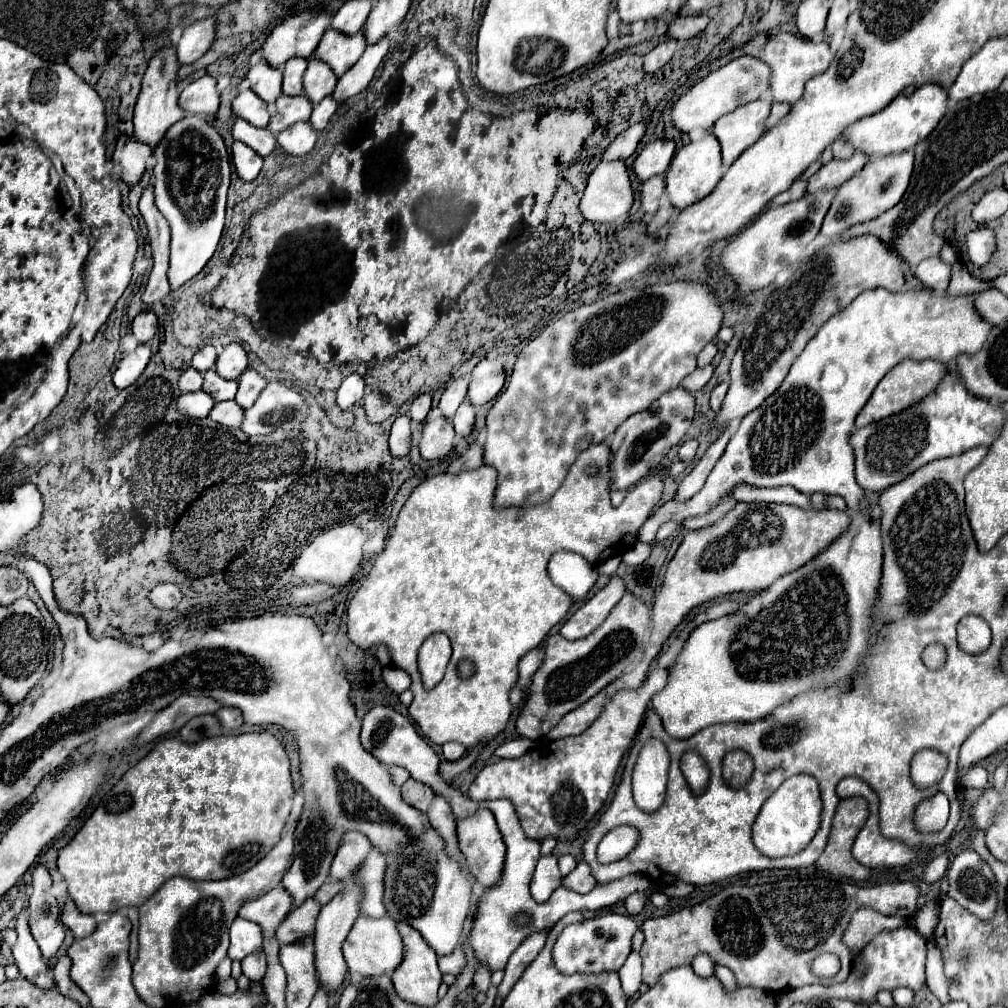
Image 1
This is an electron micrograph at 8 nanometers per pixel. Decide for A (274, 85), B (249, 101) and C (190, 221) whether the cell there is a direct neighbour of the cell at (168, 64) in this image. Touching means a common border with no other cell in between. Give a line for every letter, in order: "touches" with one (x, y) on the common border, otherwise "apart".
A: apart
B: apart
C: touches (166, 131)

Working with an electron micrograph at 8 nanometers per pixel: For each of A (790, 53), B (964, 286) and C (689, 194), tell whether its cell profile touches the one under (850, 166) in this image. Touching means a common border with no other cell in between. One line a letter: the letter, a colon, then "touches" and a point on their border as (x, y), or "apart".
A: apart
B: apart
C: apart

